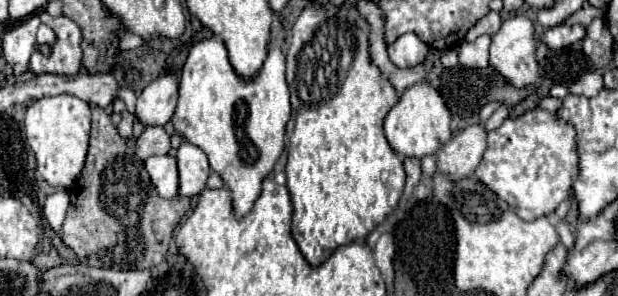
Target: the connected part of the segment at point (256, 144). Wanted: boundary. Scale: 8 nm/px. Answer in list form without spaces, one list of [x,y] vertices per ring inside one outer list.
[[[275,25],[273,29],[273,47],[269,49],[269,55],[265,59],[263,69],[253,81],[243,81],[231,67],[227,59],[227,49],[223,41],[219,39],[203,39],[197,45],[191,47],[189,57],[181,69],[179,79],[179,101],[175,107],[175,115],[171,119],[175,131],[185,137],[191,145],[197,145],[205,151],[211,171],[217,173],[225,187],[233,195],[233,211],[237,217],[245,217],[251,209],[257,197],[261,195],[261,183],[263,179],[273,171],[279,155],[285,149],[285,125],[291,117],[291,105],[289,105],[289,89],[285,83],[285,55],[283,55],[283,39],[287,33]]]

